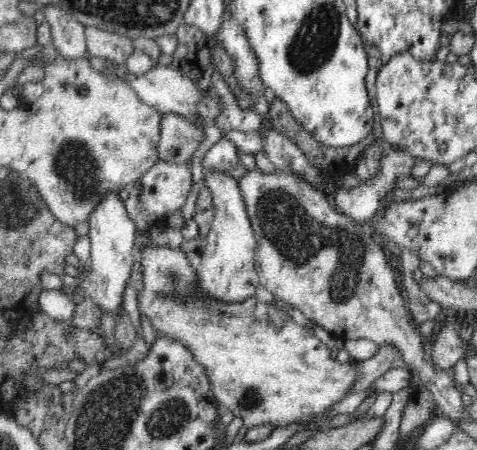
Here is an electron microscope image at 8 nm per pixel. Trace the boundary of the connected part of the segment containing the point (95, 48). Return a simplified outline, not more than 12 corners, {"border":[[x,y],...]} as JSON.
{"border":[[85,26],[87,57],[111,66],[135,49],[127,36]]}

